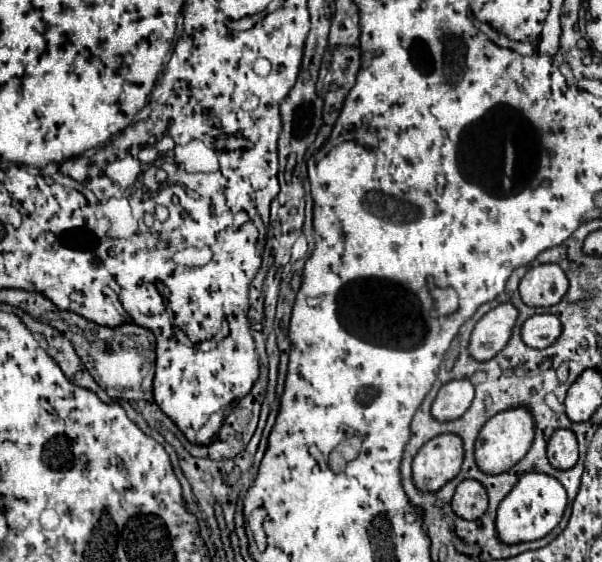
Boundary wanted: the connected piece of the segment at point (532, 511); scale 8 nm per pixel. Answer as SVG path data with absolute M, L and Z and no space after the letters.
M542 472L524 474L520 482L512 488L512 492L498 506L496 528L500 540L506 544L516 544L516 542L530 542L546 536L560 522L566 510L566 502L568 502L566 490L556 478L550 478L548 474Z

